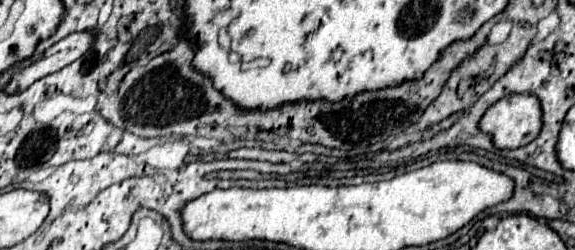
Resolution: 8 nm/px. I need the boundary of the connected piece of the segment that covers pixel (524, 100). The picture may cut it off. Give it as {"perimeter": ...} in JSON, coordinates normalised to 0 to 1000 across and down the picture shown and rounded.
{"perimeter":[[[890,376],[873,400],[866,400],[859,424],[849,432],[842,472],[835,480],[835,520],[845,528],[863,592],[904,592],[936,552],[936,528],[943,520],[943,424],[936,416],[936,392],[925,376]]]}

